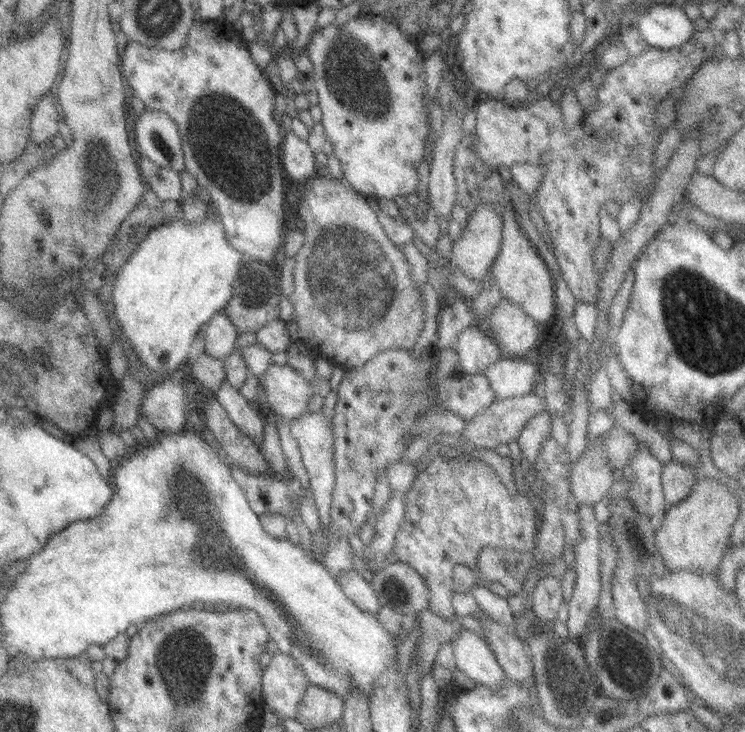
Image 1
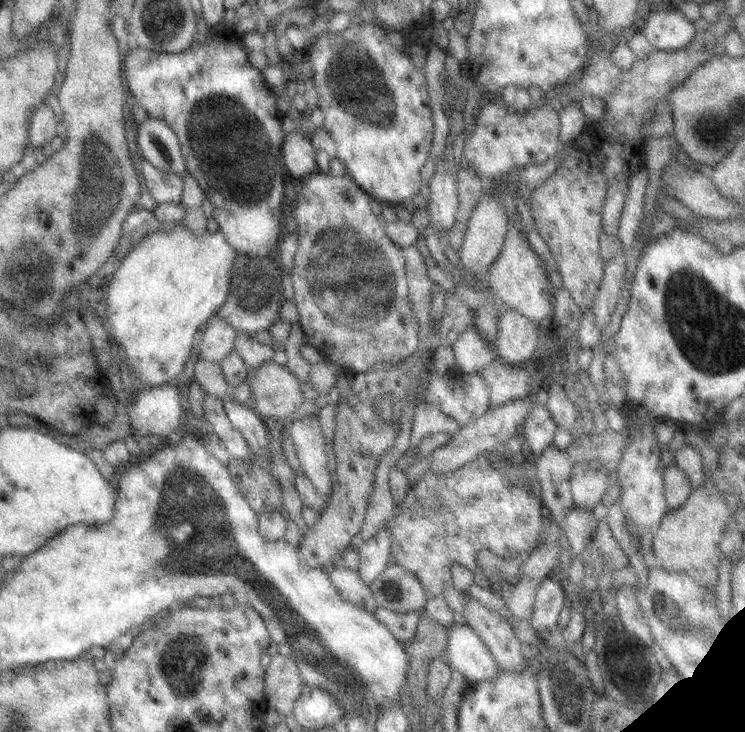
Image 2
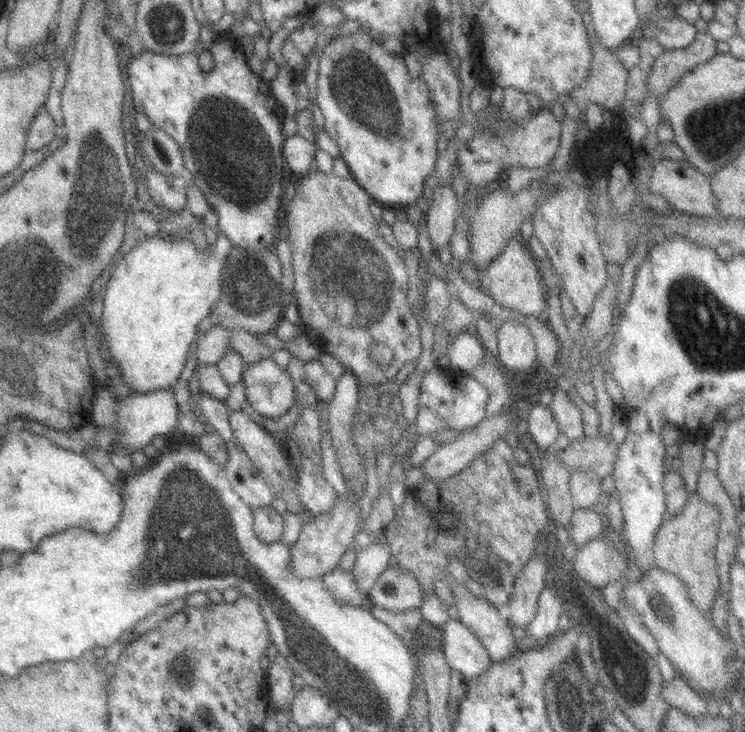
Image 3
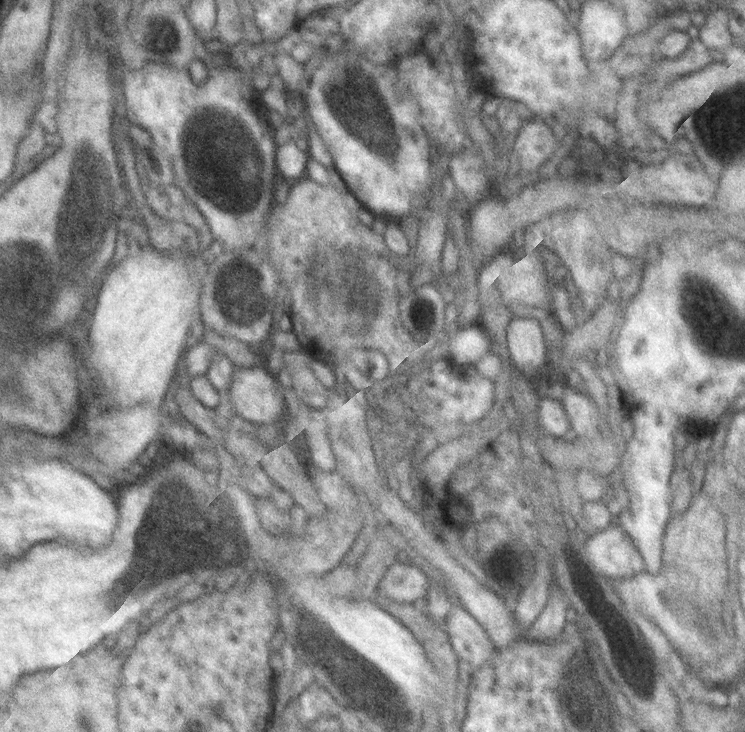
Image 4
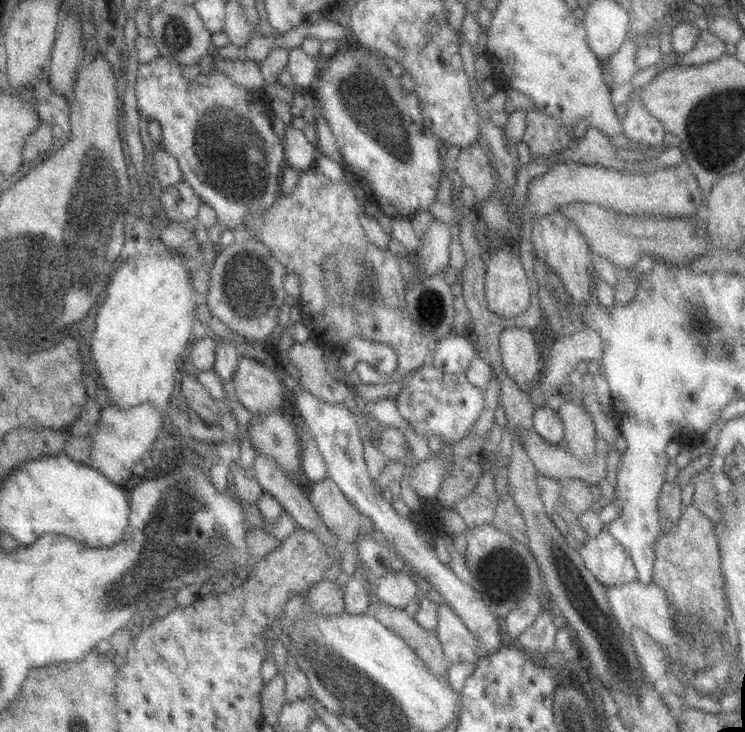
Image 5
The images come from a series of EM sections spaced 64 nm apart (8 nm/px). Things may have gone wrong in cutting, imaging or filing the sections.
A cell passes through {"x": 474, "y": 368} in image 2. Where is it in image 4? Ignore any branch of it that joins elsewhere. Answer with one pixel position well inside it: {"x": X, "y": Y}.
{"x": 468, "y": 344}

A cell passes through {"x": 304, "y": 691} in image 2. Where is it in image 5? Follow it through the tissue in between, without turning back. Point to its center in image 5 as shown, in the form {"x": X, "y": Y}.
{"x": 294, "y": 717}

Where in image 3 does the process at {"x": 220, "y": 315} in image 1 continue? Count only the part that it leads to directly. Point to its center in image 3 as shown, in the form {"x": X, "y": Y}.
{"x": 208, "y": 351}

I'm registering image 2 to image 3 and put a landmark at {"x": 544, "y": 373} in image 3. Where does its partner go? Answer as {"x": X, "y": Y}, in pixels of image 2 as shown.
{"x": 544, "y": 373}

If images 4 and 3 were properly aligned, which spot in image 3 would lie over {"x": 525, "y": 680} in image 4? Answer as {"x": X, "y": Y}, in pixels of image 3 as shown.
{"x": 517, "y": 688}

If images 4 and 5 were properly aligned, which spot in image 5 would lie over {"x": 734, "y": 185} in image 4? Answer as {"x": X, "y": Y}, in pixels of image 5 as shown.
{"x": 726, "y": 193}

